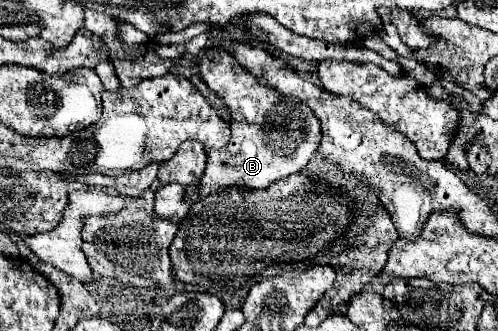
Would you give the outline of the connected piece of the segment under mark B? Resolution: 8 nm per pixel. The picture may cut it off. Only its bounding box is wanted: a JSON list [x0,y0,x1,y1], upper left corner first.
[184,49,320,203]

